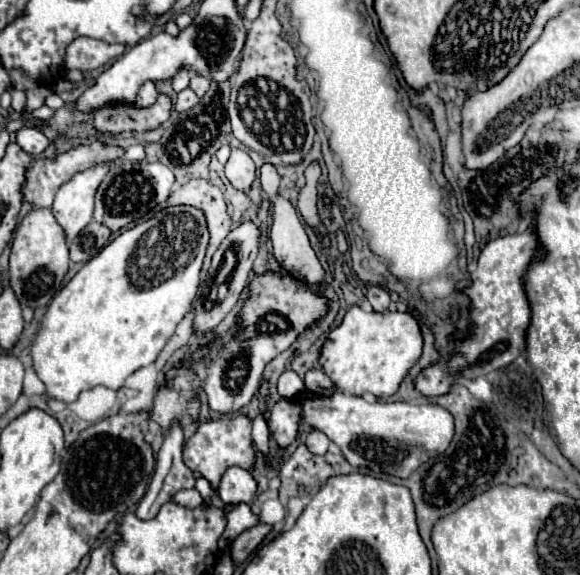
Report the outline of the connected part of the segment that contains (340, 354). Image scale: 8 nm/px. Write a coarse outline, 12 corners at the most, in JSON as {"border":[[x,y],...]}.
{"border":[[351,306],[319,364],[339,392],[387,398],[419,360],[409,312]]}

